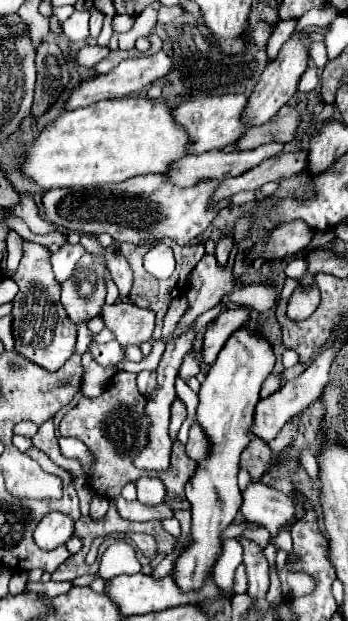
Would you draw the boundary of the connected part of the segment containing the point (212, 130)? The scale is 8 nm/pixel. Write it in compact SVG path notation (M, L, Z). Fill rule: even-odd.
M225 94L225 96L207 96L207 98L195 98L189 100L177 108L173 108L173 120L181 124L191 140L187 154L201 154L209 150L223 150L225 146L237 142L247 126L241 122L243 108L247 104L247 98L243 94Z

